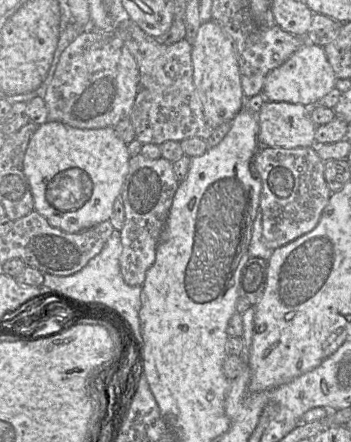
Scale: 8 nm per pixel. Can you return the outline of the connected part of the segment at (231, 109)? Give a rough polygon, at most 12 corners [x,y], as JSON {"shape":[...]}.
{"shape":[[213,20],[192,45],[193,83],[216,129],[244,108],[233,43]]}

